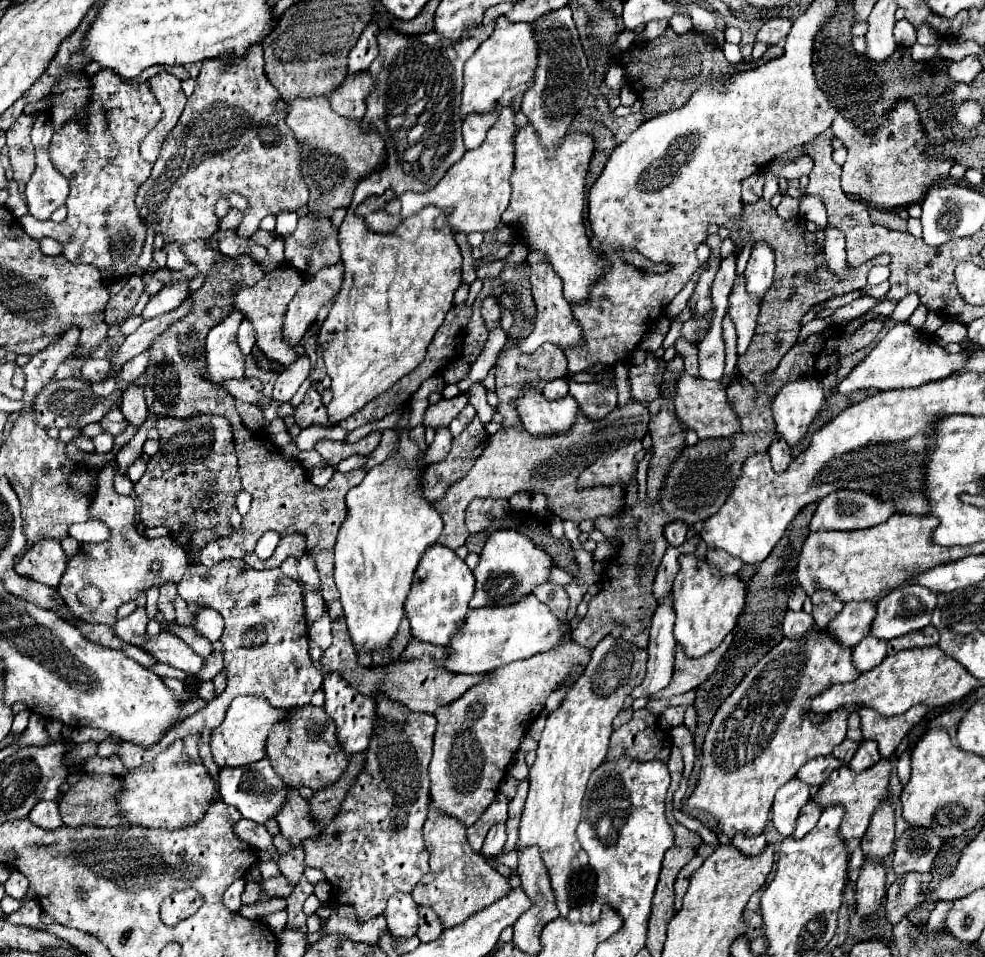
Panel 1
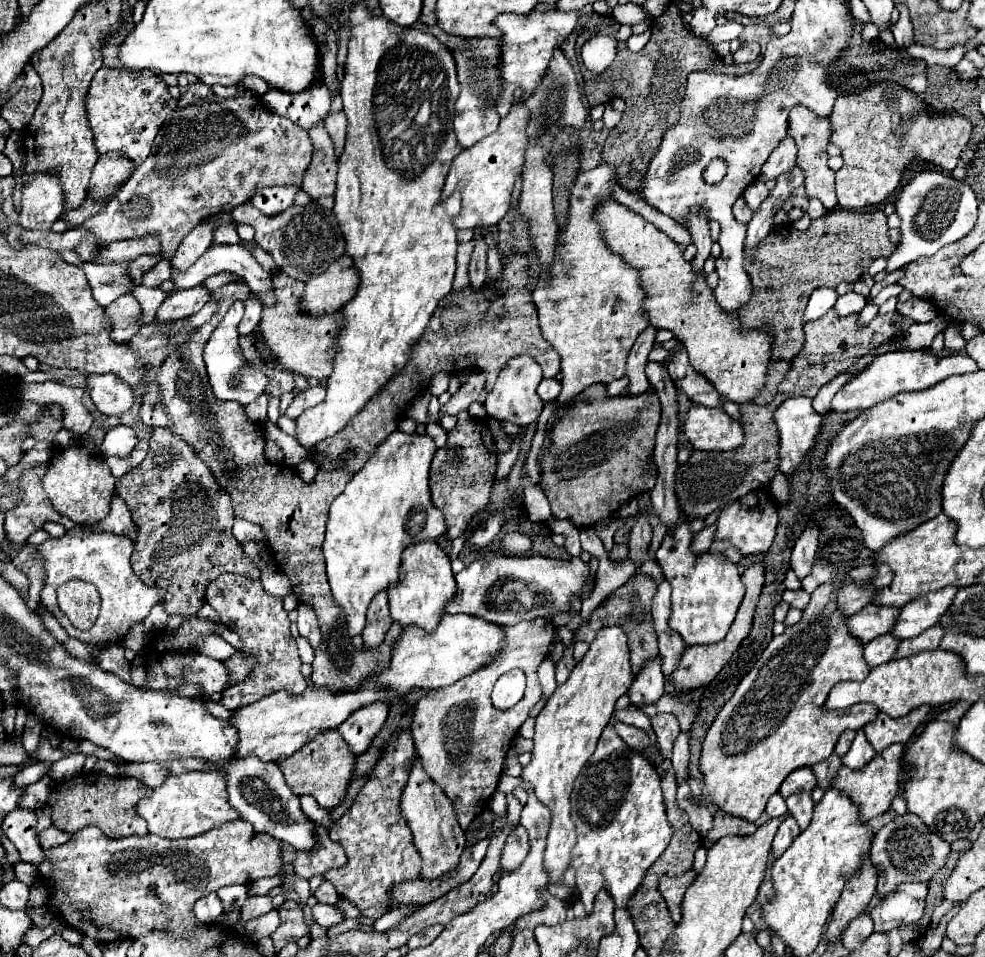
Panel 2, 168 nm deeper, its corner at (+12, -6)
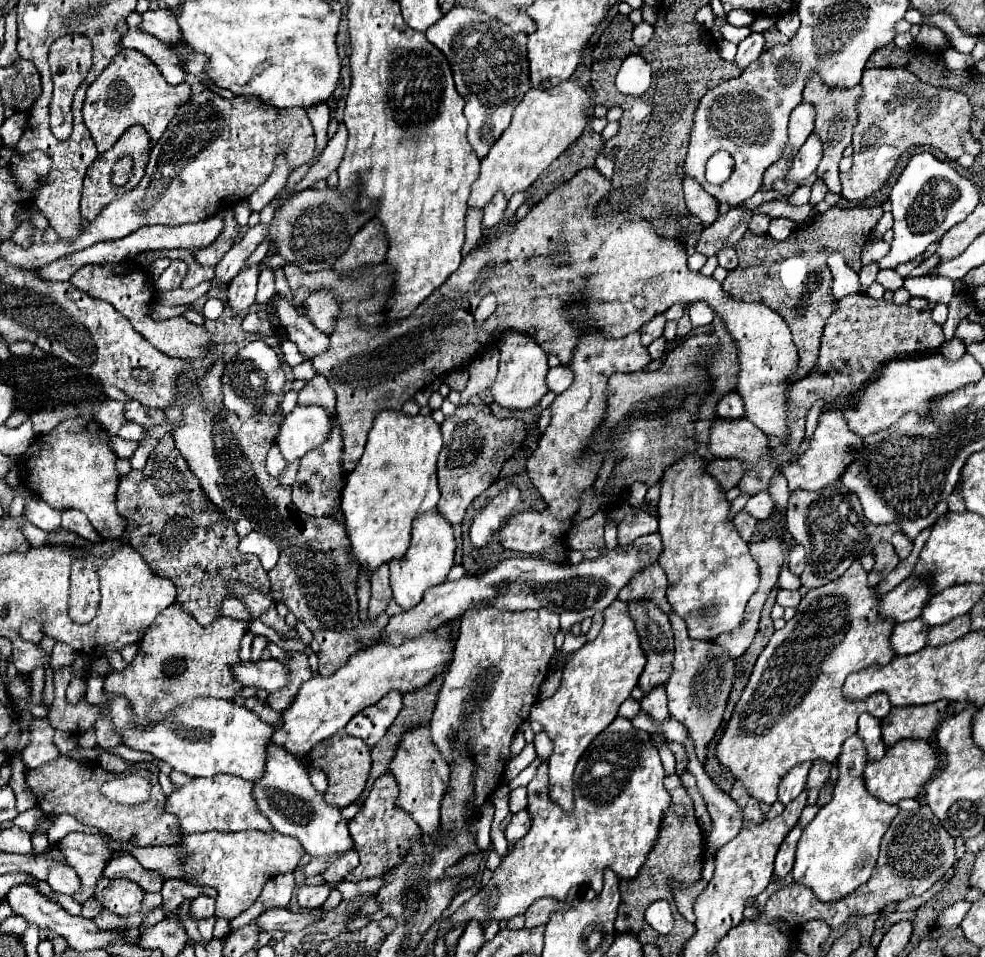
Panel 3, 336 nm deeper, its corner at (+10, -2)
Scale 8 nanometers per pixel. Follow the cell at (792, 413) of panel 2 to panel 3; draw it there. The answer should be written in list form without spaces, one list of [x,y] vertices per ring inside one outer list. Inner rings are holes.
[[[839,411],[821,413],[819,425],[815,429],[815,435],[813,435],[811,445],[805,451],[805,455],[799,461],[791,463],[791,465],[783,465],[783,475],[789,481],[789,491],[797,491],[797,489],[819,491],[825,485],[831,485],[831,483],[839,481],[841,475],[845,473],[845,469],[855,459],[855,453],[861,447],[863,447],[863,439],[849,429],[845,417]]]

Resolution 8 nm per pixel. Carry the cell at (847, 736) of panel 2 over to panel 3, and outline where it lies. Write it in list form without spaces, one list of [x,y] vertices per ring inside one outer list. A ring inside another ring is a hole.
[[[853,735],[843,743],[843,755],[837,759],[839,781],[835,785],[833,799],[819,809],[817,817],[805,827],[799,839],[793,879],[795,883],[813,889],[821,901],[839,901],[869,881],[877,863],[881,837],[899,813],[897,805],[883,803],[865,789],[865,765],[867,747],[861,737]]]

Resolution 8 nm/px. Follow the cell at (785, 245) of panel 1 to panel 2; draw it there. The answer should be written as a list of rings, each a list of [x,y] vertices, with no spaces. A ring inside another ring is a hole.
[[[833,209],[825,217],[811,221],[809,231],[799,233],[793,225],[771,229],[771,233],[761,241],[755,261],[744,261],[753,285],[749,303],[740,313],[741,325],[745,331],[769,331],[773,333],[773,359],[765,377],[765,385],[753,399],[757,405],[767,405],[777,393],[777,383],[789,369],[789,361],[801,349],[803,341],[803,309],[813,289],[817,287],[837,287],[841,281],[857,283],[867,267],[875,259],[889,259],[897,243],[889,237],[887,217],[883,211],[861,213]]]

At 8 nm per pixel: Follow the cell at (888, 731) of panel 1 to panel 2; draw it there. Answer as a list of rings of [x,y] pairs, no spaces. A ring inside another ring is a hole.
[[[917,707],[899,719],[879,713],[875,721],[871,721],[863,727],[865,737],[873,745],[875,753],[881,753],[883,749],[887,749],[893,743],[907,743],[911,739],[913,731],[917,729],[917,725],[927,717],[929,711],[931,711],[931,707]]]

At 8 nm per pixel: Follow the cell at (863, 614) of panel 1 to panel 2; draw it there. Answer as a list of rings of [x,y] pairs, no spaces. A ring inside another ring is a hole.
[[[863,607],[859,613],[847,617],[845,625],[849,629],[849,635],[855,637],[861,643],[869,643],[871,639],[889,633],[889,627],[893,627],[893,619],[897,617],[895,607]]]

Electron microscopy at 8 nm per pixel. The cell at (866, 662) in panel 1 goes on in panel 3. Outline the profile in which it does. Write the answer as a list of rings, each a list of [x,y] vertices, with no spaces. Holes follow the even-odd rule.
[[[923,619],[899,623],[895,625],[891,635],[891,647],[895,649],[897,655],[917,653],[927,645],[927,635],[929,635],[929,625],[925,625]]]

